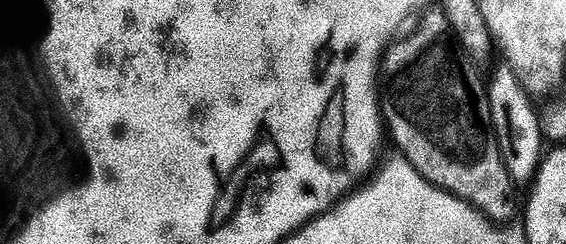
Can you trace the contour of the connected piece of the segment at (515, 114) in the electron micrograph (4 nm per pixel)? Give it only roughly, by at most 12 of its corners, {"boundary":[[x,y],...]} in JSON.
{"boundary":[[519,76],[489,82],[492,124],[513,182],[528,182],[544,132]]}

